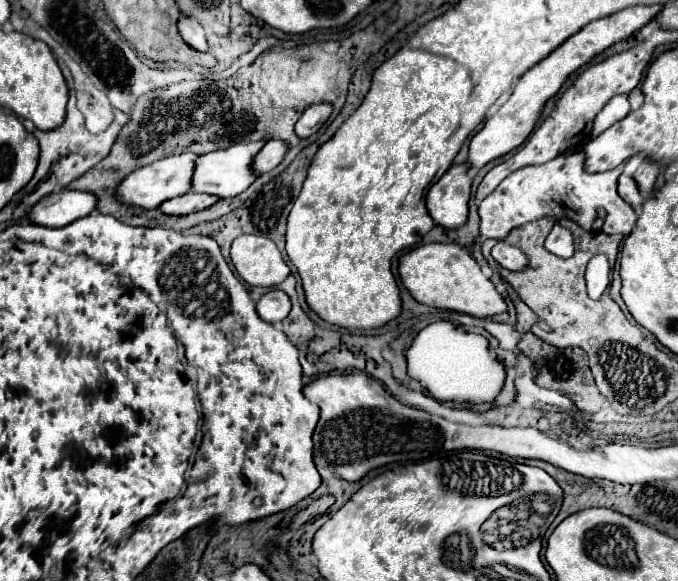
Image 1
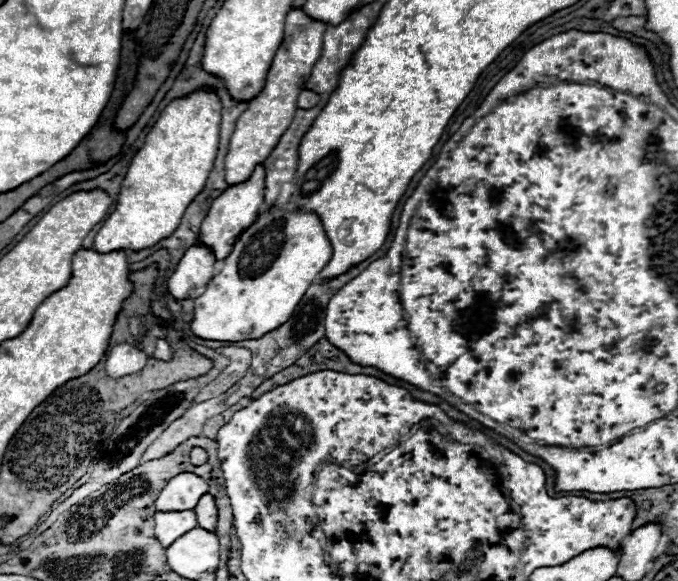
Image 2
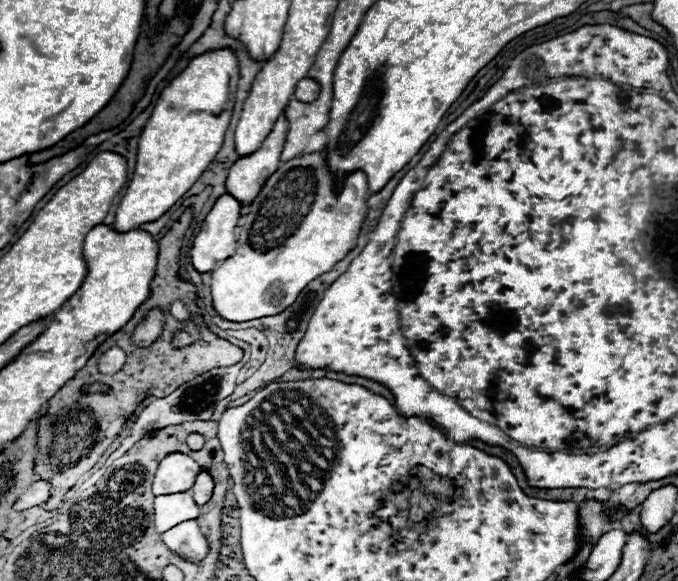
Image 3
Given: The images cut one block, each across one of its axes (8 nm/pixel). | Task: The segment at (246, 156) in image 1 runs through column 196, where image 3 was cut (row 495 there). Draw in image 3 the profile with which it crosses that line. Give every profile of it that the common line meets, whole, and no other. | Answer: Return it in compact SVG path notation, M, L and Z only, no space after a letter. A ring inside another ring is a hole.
M176 492L176 494L160 494L154 498L154 526L158 534L170 530L184 520L194 520L200 516L200 506L194 502L192 492Z

